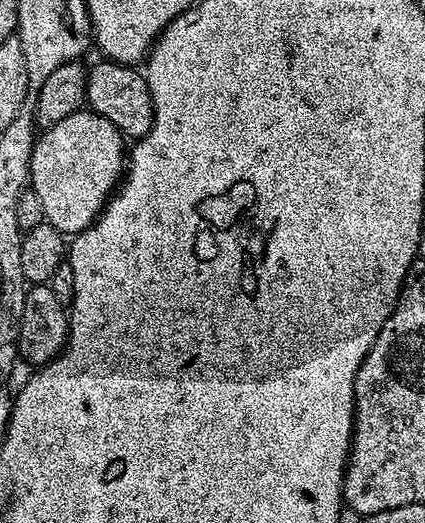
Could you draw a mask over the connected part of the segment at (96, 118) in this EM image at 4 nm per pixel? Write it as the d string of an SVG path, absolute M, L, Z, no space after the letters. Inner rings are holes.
M82 111L67 115L67 119L55 123L55 127L44 130L36 138L29 179L43 202L46 222L60 233L76 235L101 216L126 169L126 138L107 119L92 111Z

